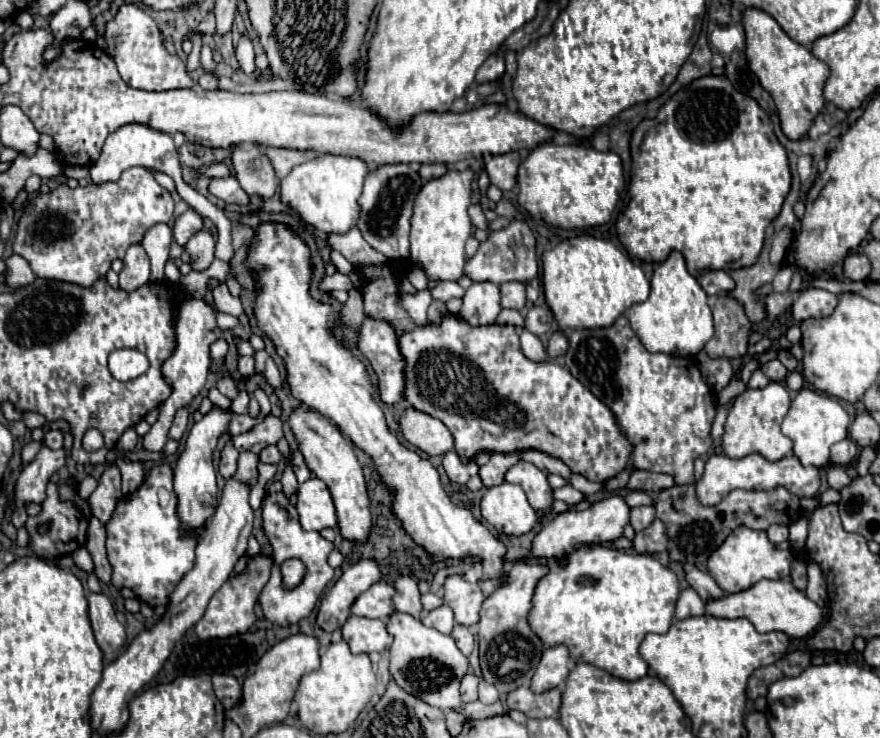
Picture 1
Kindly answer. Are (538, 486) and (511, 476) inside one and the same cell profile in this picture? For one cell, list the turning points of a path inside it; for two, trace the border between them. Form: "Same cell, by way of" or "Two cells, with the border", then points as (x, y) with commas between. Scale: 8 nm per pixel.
Same cell, by way of (534, 481)

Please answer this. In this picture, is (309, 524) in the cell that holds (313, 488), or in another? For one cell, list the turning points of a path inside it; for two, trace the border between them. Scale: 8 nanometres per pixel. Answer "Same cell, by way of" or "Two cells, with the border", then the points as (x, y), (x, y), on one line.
Same cell, by way of (310, 515)

